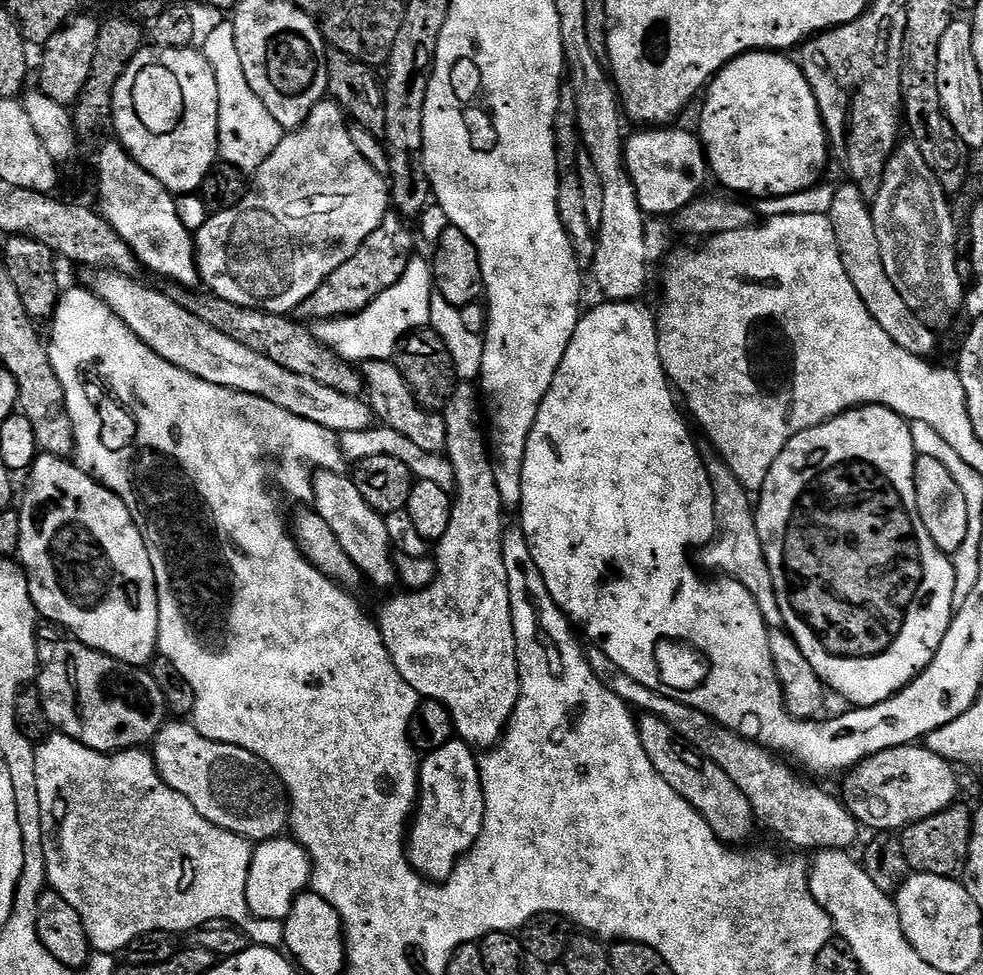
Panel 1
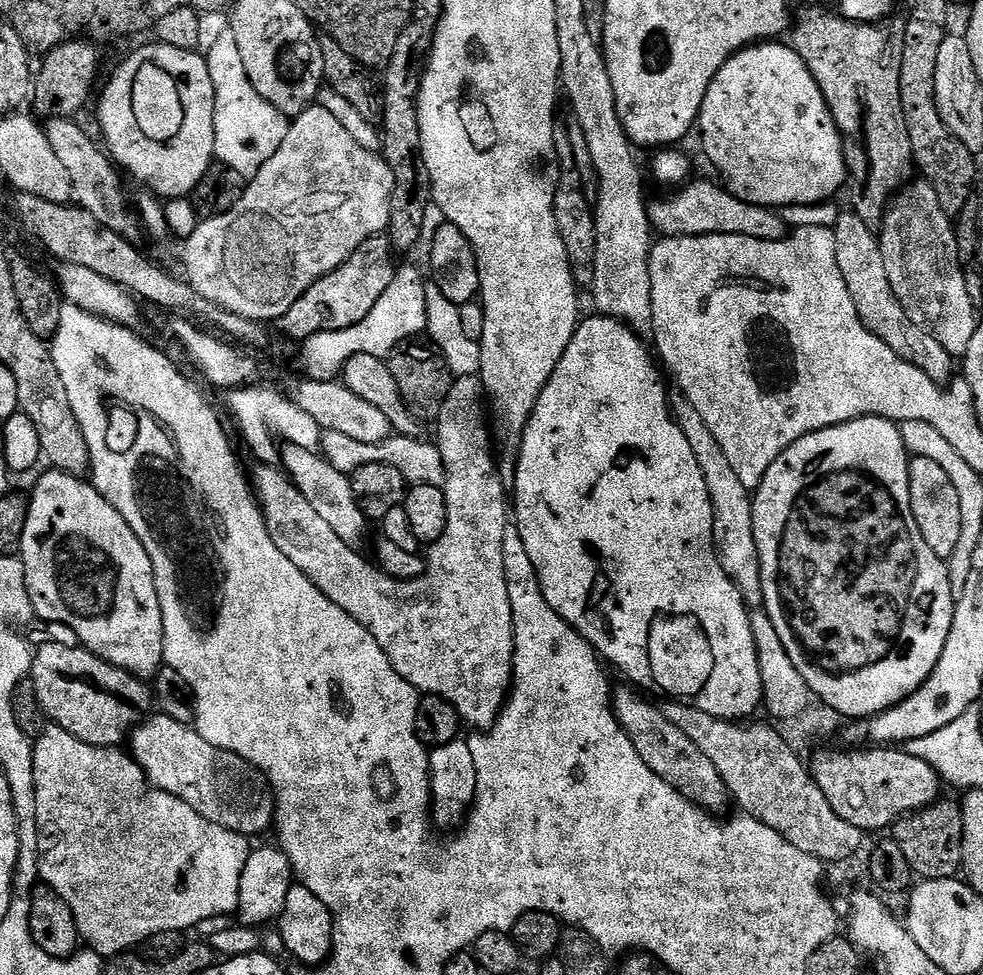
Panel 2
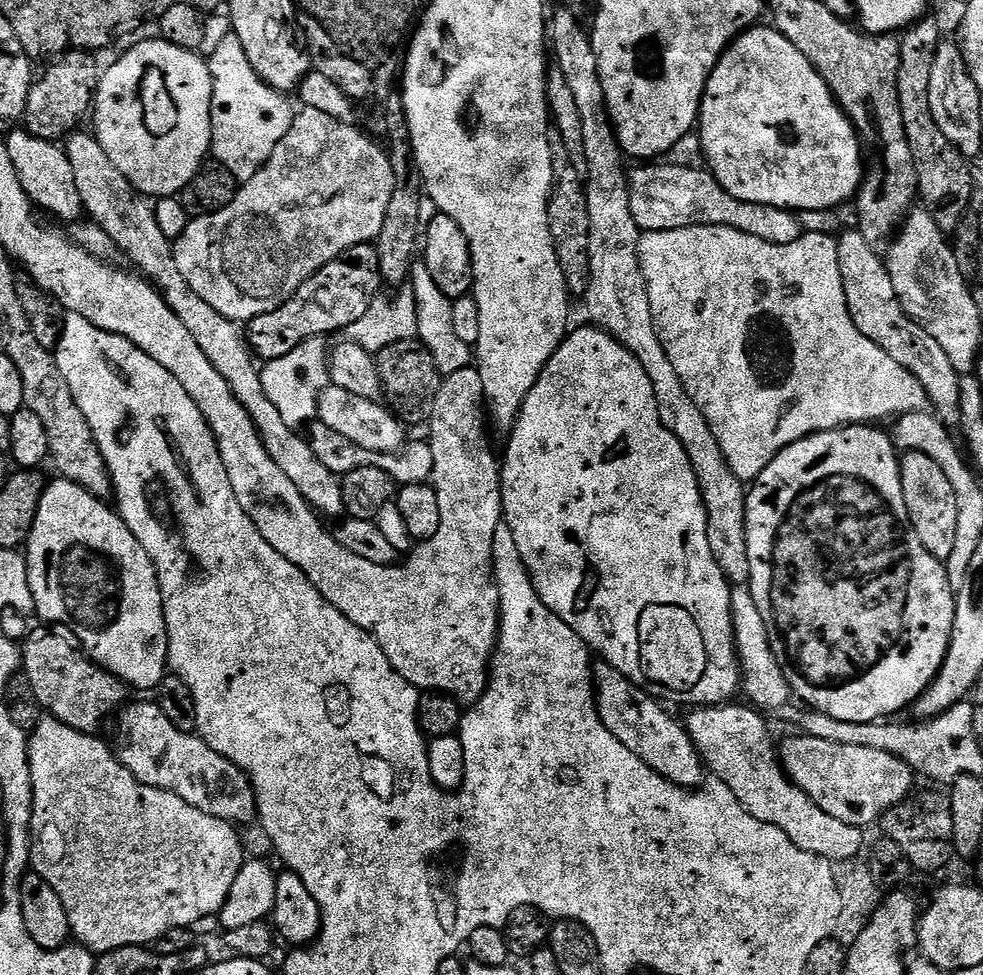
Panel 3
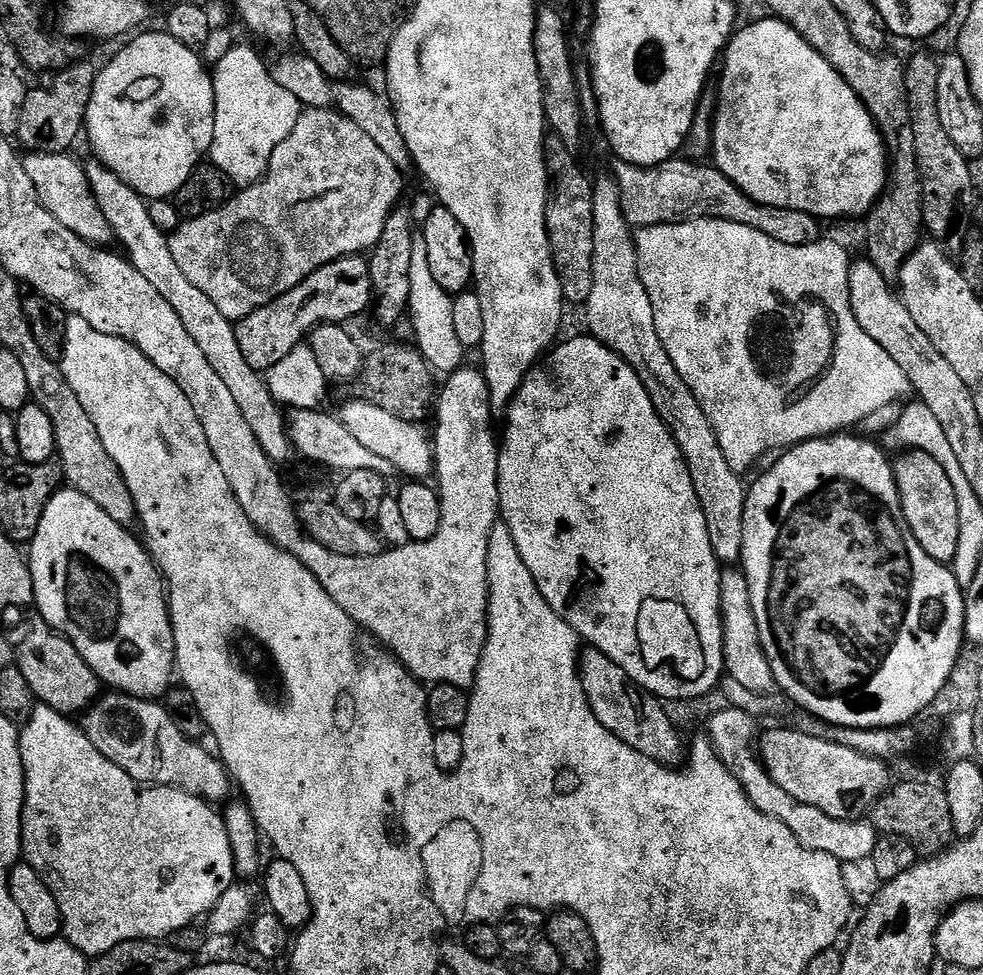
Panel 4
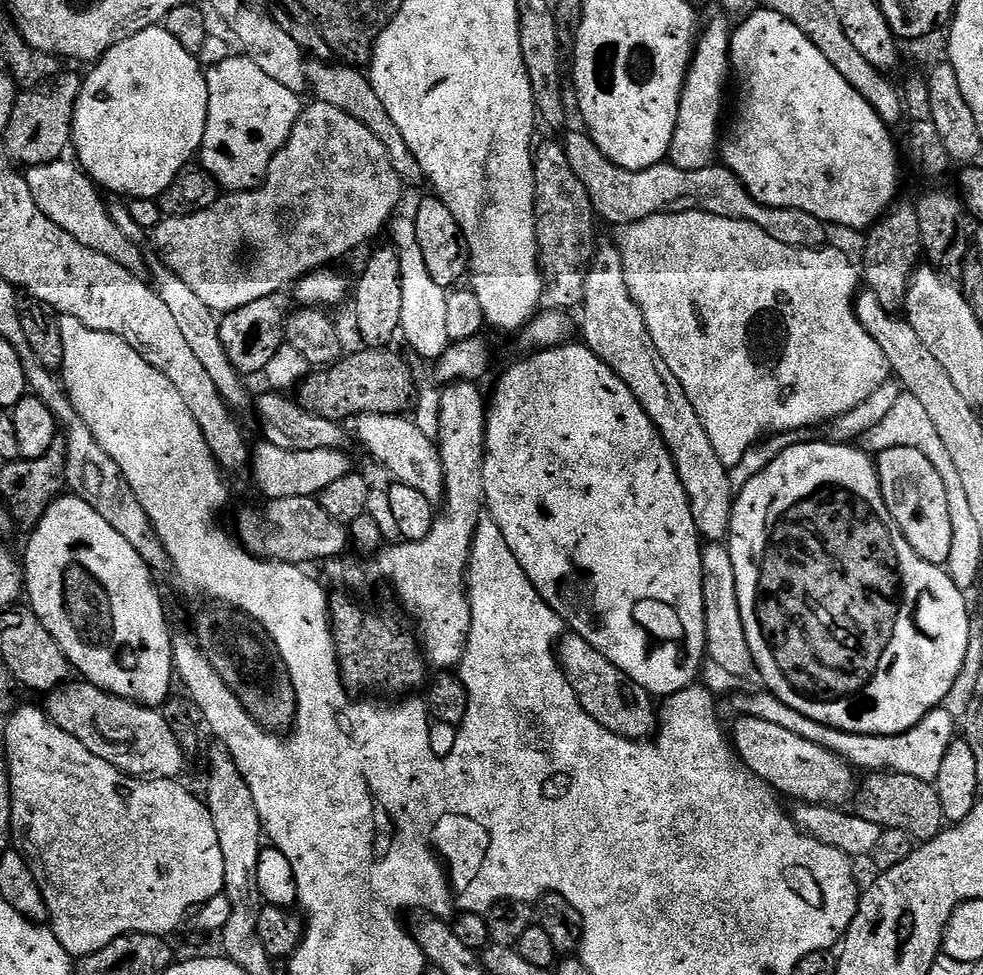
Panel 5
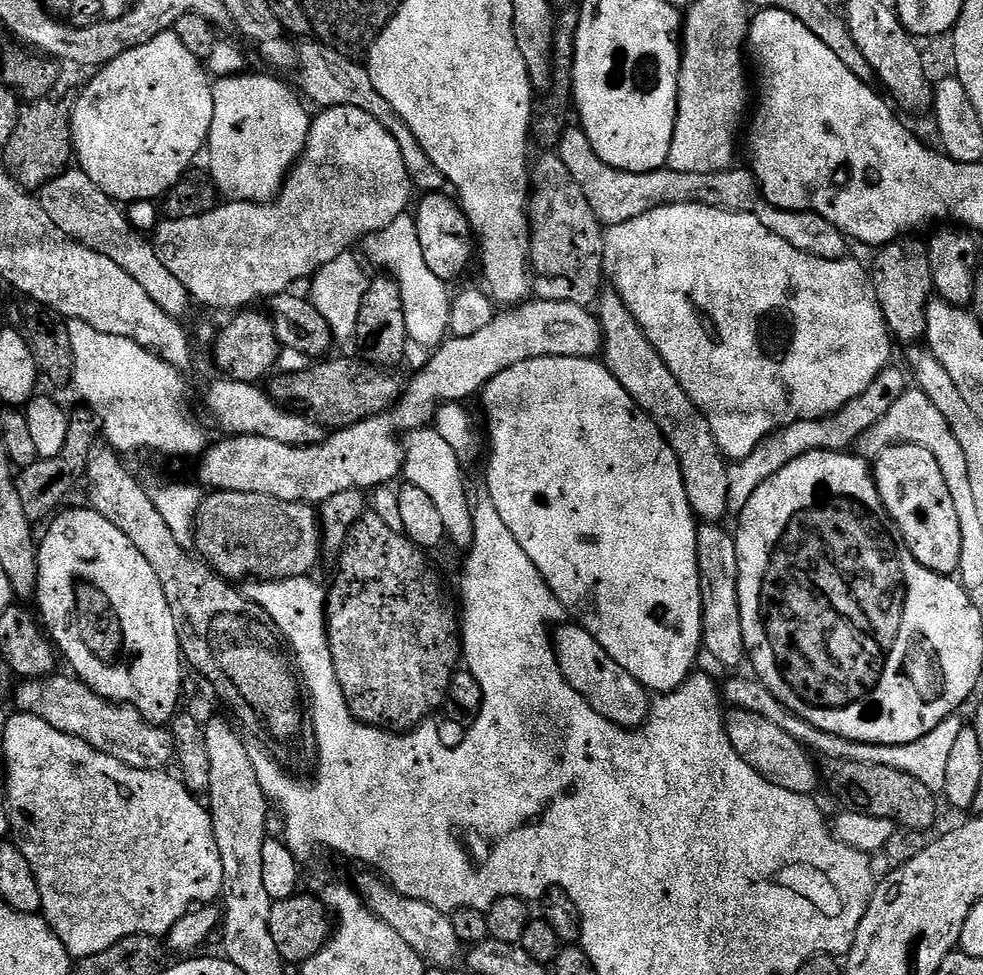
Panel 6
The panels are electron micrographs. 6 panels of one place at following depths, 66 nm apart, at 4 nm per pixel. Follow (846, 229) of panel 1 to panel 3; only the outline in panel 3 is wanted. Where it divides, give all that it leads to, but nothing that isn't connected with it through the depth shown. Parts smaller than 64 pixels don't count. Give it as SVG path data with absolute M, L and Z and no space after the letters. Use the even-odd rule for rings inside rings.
M859 230L851 231L841 231L836 245L842 270L842 290L846 290L846 306L850 310L850 318L854 318L854 326L858 326L858 330L862 330L870 342L882 346L882 350L886 350L886 354L890 354L898 366L910 370L910 374L922 382L931 407L943 424L959 425L962 420L961 373L956 372L950 358L946 358L946 350L942 350L942 346L938 346L938 342L934 342L934 338L930 338L930 334L926 334L926 330L922 330L922 326L914 323L904 312L898 294L894 294L894 282L890 282L885 257L873 250Z

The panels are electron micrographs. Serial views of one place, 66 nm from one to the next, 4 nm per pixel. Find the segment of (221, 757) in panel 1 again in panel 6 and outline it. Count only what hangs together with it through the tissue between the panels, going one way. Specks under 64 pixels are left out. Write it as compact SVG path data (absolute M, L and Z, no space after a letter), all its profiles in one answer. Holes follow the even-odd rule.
M53 674L40 680L17 683L14 688L15 711L42 718L42 722L54 726L54 730L76 736L79 740L86 741L94 750L110 758L118 758L118 762L131 768L159 772L167 769L168 763L173 763L176 741L172 739L167 727L148 723L142 718L142 714L138 714L136 708L131 708L128 704L114 704L102 698L75 675L60 675Z

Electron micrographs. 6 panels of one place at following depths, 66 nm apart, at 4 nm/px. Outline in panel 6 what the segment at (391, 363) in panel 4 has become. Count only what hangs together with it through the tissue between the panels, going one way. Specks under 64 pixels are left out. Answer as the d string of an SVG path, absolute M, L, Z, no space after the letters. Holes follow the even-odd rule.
M324 358L298 373L276 374L271 377L272 401L291 412L301 412L316 420L325 430L349 428L372 416L381 416L402 395L402 380L391 376L383 367L356 360Z

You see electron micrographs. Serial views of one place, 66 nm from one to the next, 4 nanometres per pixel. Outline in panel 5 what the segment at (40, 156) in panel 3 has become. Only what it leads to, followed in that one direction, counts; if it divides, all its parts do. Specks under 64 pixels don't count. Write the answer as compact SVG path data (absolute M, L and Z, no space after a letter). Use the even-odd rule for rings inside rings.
M67 159L55 160L53 164L38 164L29 167L26 179L30 186L30 194L34 194L34 202L38 202L38 210L50 218L70 238L78 238L82 246L90 246L98 254L106 254L118 266L140 274L143 273L144 256L140 253L137 241L133 237L122 234L122 230L114 222L109 205L104 205L105 197L101 189L93 184L88 173L75 163L67 164Z

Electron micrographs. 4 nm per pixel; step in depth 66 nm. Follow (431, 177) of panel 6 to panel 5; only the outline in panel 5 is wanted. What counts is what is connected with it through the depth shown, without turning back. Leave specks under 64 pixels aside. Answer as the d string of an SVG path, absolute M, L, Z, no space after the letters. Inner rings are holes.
M312 62L307 67L308 87L311 94L316 95L313 97L319 103L329 104L350 114L350 118L358 118L358 122L362 122L362 126L366 126L366 130L370 130L374 134L374 138L378 138L378 142L382 142L382 146L386 146L394 170L400 175L405 185L412 186L412 184L421 183L420 166L414 158L414 154L410 152L410 146L402 138L398 126L394 126L390 114L386 114L386 106L382 106L382 98L378 98L378 94L374 94L371 79L365 73L363 76L360 73L363 71L359 67L345 66L340 62Z

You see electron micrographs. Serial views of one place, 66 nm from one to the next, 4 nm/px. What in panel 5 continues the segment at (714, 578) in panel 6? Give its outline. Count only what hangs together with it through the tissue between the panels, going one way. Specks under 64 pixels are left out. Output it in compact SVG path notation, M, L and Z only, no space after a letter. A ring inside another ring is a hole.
M708 542L703 545L703 549L707 659L711 663L713 660L728 676L753 675L750 642L746 642L746 630L742 626L742 610L738 606L738 578L734 578L734 562L723 543Z

